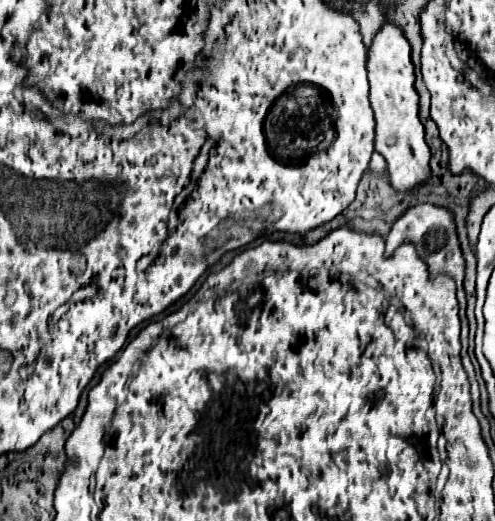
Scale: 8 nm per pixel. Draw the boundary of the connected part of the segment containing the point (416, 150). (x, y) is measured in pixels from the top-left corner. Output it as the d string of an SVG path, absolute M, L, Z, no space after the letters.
M384 24L368 50L368 80L370 104L376 118L374 148L388 162L390 184L398 192L414 190L432 178L430 148L424 140L424 126L418 116L420 96L414 88L414 66L410 60L410 44L402 30L394 24Z

